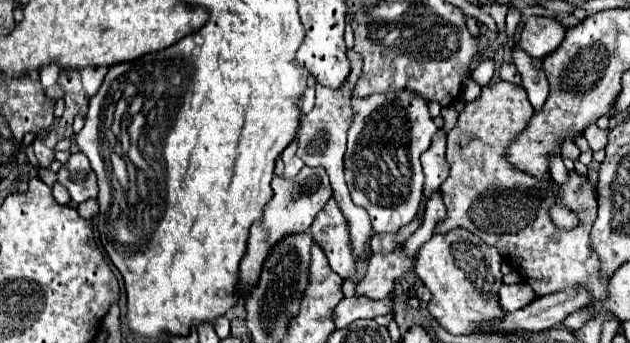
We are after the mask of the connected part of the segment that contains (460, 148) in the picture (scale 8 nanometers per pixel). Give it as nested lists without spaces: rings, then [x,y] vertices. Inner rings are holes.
[[[506,81],[482,87],[481,97],[465,105],[457,125],[447,135],[447,161],[451,173],[441,185],[447,219],[441,221],[435,231],[465,227],[487,245],[497,247],[499,253],[501,247],[507,247],[509,263],[517,263],[515,271],[531,285],[537,297],[581,285],[589,289],[591,305],[597,305],[609,299],[607,289],[601,289],[605,283],[609,285],[609,279],[601,275],[601,263],[589,239],[597,215],[597,185],[575,169],[569,171],[567,183],[561,185],[553,179],[535,179],[531,173],[507,161],[507,147],[525,131],[531,115],[533,107],[525,89]],[[555,203],[565,203],[567,209],[579,217],[575,229],[563,231],[551,223],[549,211]]]

